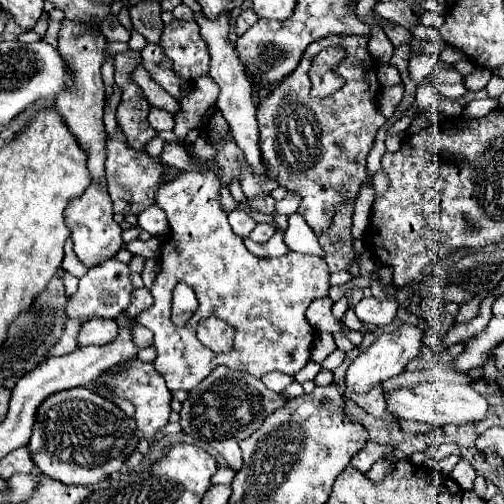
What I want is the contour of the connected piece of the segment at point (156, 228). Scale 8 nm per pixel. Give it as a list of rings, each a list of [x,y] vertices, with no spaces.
[[[151,205],[147,207],[141,215],[139,215],[139,227],[143,227],[149,235],[153,237],[159,237],[159,235],[165,235],[169,231],[169,225],[167,225],[167,215],[157,207],[157,205]]]

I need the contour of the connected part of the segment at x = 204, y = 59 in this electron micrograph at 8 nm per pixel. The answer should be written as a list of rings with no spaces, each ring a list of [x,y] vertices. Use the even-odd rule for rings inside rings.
[[[175,19],[163,29],[161,47],[173,61],[173,69],[187,81],[209,73],[209,51],[207,43],[199,35],[199,25],[183,19]]]

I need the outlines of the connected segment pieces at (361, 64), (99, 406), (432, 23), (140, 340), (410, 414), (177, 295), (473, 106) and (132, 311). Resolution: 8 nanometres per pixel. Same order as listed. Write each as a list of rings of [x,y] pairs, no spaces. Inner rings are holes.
[[[325,37],[311,43],[297,69],[287,75],[279,89],[257,105],[257,121],[261,129],[261,151],[267,165],[267,175],[277,179],[287,191],[297,191],[301,195],[299,213],[307,219],[315,233],[325,231],[337,211],[337,205],[345,199],[355,199],[361,183],[367,179],[365,157],[373,147],[377,131],[385,125],[385,117],[377,111],[375,99],[379,93],[379,83],[375,75],[377,63],[367,53],[367,37]],[[331,45],[345,49],[343,61],[335,67],[345,79],[345,85],[323,101],[309,97],[309,67],[313,57]],[[369,59],[369,77],[367,77]]]
[[[77,387],[59,391],[43,401],[27,447],[41,473],[63,483],[97,485],[121,471],[127,457],[137,449],[137,443],[139,431],[133,417],[105,397],[91,393],[85,387]]]
[[[427,11],[427,13],[421,15],[419,23],[425,25],[425,27],[441,27],[441,23],[443,23],[443,15],[437,15],[435,11]]]
[[[143,327],[133,329],[133,343],[135,343],[139,349],[141,349],[141,347],[143,347],[143,349],[149,347],[151,341],[153,341],[153,335],[151,335],[149,329],[143,329]]]
[[[419,383],[411,389],[397,389],[387,395],[389,411],[397,419],[411,419],[411,421],[425,421],[429,425],[471,425],[483,421],[491,409],[487,399],[475,391],[469,383]]]
[[[185,283],[177,285],[173,291],[173,309],[171,319],[177,325],[185,325],[197,309],[197,298],[194,291]]]
[[[473,99],[465,109],[463,109],[463,117],[465,119],[481,119],[485,117],[489,111],[497,109],[499,107],[499,101],[497,99]]]
[[[147,287],[135,289],[135,291],[133,291],[133,301],[131,301],[129,307],[125,309],[125,313],[130,317],[135,317],[139,315],[141,311],[145,311],[151,303],[153,303],[153,297],[151,297],[151,293],[149,293]]]

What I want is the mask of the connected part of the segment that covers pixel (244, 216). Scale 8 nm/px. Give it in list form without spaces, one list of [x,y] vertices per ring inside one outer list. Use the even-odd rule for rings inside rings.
[[[235,209],[235,211],[229,213],[229,225],[231,225],[231,229],[233,229],[237,235],[247,237],[247,235],[255,229],[257,221],[255,221],[245,209]]]

